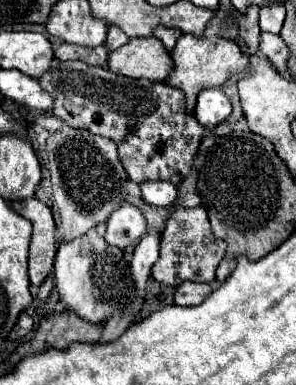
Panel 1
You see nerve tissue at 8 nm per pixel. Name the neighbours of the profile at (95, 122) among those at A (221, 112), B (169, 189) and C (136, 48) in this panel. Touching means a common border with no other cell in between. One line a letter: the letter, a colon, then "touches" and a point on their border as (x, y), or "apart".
A: touches (199, 121)
B: touches (160, 180)
C: touches (133, 77)

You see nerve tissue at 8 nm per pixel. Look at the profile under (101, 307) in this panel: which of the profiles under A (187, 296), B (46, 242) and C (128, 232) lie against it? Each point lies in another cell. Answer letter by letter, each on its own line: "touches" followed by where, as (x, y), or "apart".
A: apart
B: touches (54, 258)
C: touches (111, 245)

